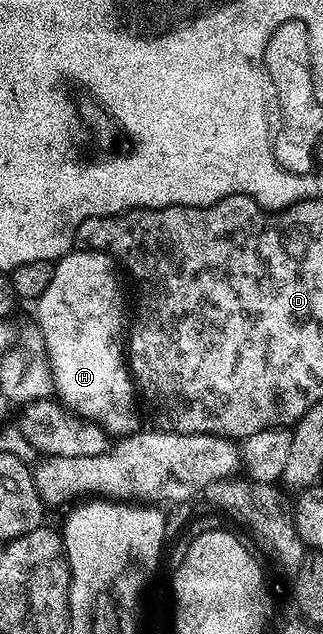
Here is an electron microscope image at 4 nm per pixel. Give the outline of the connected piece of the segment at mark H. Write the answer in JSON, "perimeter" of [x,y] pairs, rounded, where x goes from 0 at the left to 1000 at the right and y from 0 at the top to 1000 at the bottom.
{"perimeter":[[[294,391],[226,393],[170,415],[167,442],[155,442],[155,454],[142,454],[142,461],[108,472],[105,506],[136,532],[167,621],[186,639],[232,658],[307,672],[337,686],[393,688],[424,683],[437,672],[433,659],[421,655],[427,615],[390,563],[384,457],[372,453],[368,431],[365,415],[344,401]]]}

